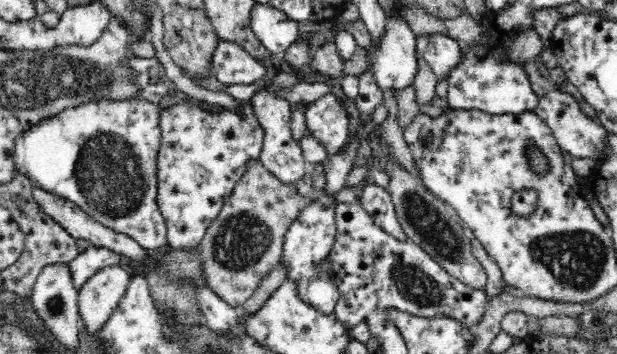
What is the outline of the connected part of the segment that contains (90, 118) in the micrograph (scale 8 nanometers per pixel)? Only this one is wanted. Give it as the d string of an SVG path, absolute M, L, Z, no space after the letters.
M148 100L90 102L66 108L50 120L32 127L17 141L20 173L50 193L79 205L96 221L133 237L146 251L157 252L167 243L167 227L157 202L158 159L161 148L160 102Z

